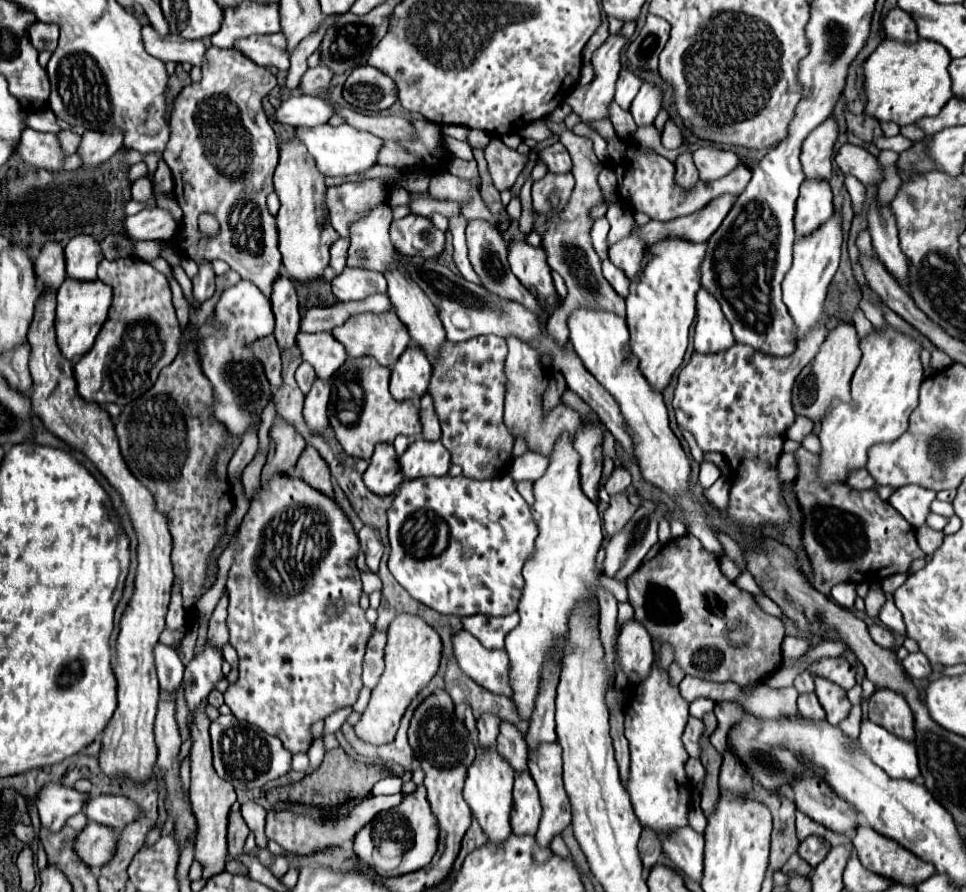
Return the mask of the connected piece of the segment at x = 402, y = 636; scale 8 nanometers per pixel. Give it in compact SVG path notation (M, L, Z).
M411 613L397 615L389 625L389 639L385 645L385 671L379 677L375 689L371 689L371 701L361 715L361 721L355 725L355 733L363 741L375 745L393 741L405 709L417 697L417 693L435 677L441 655L443 641L429 623Z

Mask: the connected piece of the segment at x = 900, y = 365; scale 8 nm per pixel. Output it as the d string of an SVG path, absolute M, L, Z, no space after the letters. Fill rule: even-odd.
M891 325L873 329L859 341L861 361L851 379L851 401L839 403L823 419L821 441L821 483L831 485L847 479L847 473L865 467L867 449L875 443L895 441L907 431L909 415L919 403L919 385L923 381L923 365L919 359L921 343Z

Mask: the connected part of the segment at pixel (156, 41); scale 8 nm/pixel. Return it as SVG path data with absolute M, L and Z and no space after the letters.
M143 25L143 43L145 49L161 59L173 63L191 63L201 67L205 63L205 45L203 41L185 41L183 37L175 35L159 35L151 25Z

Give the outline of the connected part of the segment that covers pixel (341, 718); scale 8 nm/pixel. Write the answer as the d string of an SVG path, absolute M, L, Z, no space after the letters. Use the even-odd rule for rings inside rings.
M343 707L343 709L339 709L339 711L335 711L333 715L329 715L327 719L325 719L325 735L327 733L337 733L339 729L341 729L341 725L345 723L345 719L351 715L351 707Z

